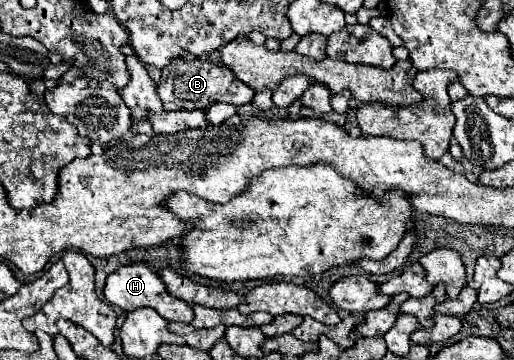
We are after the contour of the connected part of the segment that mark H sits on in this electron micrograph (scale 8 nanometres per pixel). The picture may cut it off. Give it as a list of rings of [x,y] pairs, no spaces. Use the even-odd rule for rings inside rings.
[[[132,263],[132,265],[124,265],[120,267],[116,273],[112,273],[106,279],[106,287],[104,287],[104,299],[110,305],[120,305],[122,311],[134,311],[138,307],[150,307],[154,311],[158,311],[166,321],[178,321],[178,323],[190,323],[194,319],[194,311],[192,305],[188,305],[186,301],[180,301],[176,297],[172,297],[162,279],[146,265],[146,263]]]

